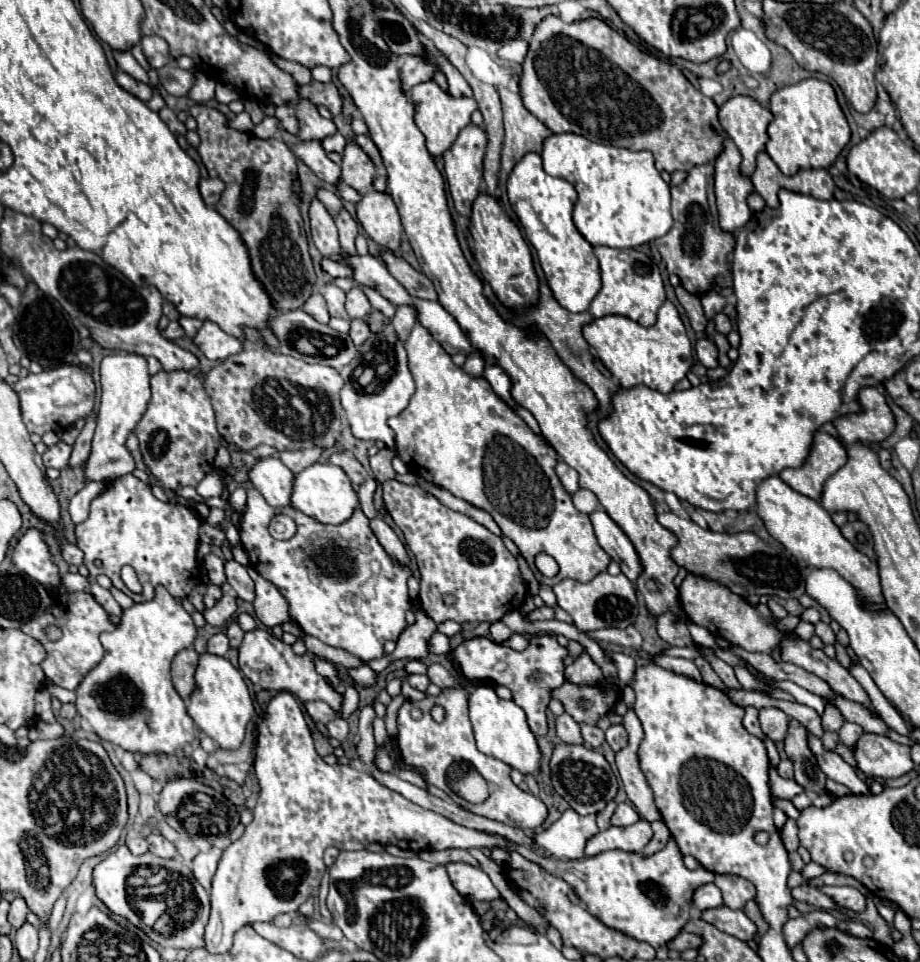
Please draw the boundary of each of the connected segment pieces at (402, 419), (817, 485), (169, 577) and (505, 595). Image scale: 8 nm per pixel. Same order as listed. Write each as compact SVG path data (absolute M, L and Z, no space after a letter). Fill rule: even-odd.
M421 323L413 327L409 339L405 341L405 349L409 355L409 371L417 389L409 405L387 423L395 431L395 447L407 469L423 477L427 483L439 485L451 491L455 497L461 497L467 503L491 513L501 531L515 541L539 583L553 587L563 579L591 581L599 571L605 571L611 563L611 555L597 543L589 515L575 509L571 495L561 485L555 473L557 451L543 439L543 435L533 433L527 423L517 417L515 411L495 395L495 391L491 391L487 379L471 377L457 367L451 361L451 355L439 347L439 343ZM537 553L547 553L559 563L559 573L555 577L547 579L539 573L533 561Z
M815 433L811 455L805 465L799 469L781 471L779 477L801 495L807 495L815 501L821 499L825 481L847 463L847 449L827 433Z
M131 473L125 477L119 477L111 481L93 501L91 501L91 515L87 521L79 523L75 527L77 535L77 547L85 553L85 567L89 569L91 577L95 575L107 575L117 589L121 589L125 595L129 595L135 603L151 599L155 587L161 583L167 587L167 591L173 597L187 597L195 585L201 583L201 569L199 569L199 559L197 559L197 545L199 545L199 527L201 527L201 517L187 505L175 505L169 501L159 501L153 493L151 487ZM95 559L101 559L101 567L95 567ZM131 565L139 577L139 583L143 585L143 593L133 593L127 589L127 585L121 579L121 567Z
M395 479L385 481L383 499L395 525L403 531L405 541L415 555L421 573L419 603L435 623L445 619L453 619L457 623L493 623L507 611L521 607L527 597L527 583L521 577L517 559L487 527L465 513L447 509L437 497L419 485L407 485ZM445 595L453 595L455 603L447 605L443 601Z

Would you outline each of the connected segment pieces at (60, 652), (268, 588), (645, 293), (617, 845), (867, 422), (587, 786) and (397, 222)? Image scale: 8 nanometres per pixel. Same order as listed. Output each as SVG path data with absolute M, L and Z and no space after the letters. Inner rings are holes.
M71 593L71 595L59 595L55 599L55 603L51 605L51 611L47 611L47 615L43 615L43 619L33 619L31 623L25 623L21 629L39 639L43 645L45 645L45 651L47 651L47 657L45 661L41 663L45 675L65 687L65 689L75 689L79 685L79 681L83 679L83 675L95 667L95 663L99 663L99 659L103 657L103 647L99 643L99 633L103 631L111 631L115 625L109 623L107 619L109 615L105 613L105 609L101 605L95 603L95 599L89 595L89 593ZM45 625L59 625L63 629L63 637L59 641L47 641L45 635L43 635L43 627Z
M247 567L247 569L249 569L251 579L255 581L255 593L257 593L257 599L253 603L255 617L265 627L275 627L275 625L289 621L287 601L283 599L279 589L273 583L269 583L267 579L263 579L255 569L251 569L251 567Z
M595 247L595 257L599 259L599 265L601 265L603 287L591 301L589 313L593 317L623 315L643 327L655 325L657 309L665 303L665 289L663 289L663 281L657 265L645 253L635 249Z
M639 819L637 823L633 823L629 827L609 827L609 829L601 831L599 835L591 837L587 841L585 853L587 853L587 857L599 855L609 849L641 853L643 847L651 841L651 837L653 837L651 825L645 819Z
M865 387L859 393L861 411L843 415L835 421L839 435L847 445L855 443L883 443L895 429L895 417L885 401L885 397L873 389Z
M567 743L557 745L549 765L555 791L571 805L571 809L575 809L581 815L597 815L607 807L607 803L615 799L619 791L617 777L613 775L613 769L607 763L607 759L601 753L587 749L583 745L567 745Z
M369 191L357 203L357 221L363 223L367 235L379 245L393 253L401 251L403 225L399 211L389 193Z

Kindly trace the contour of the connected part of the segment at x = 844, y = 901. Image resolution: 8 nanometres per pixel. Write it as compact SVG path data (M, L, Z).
M819 887L825 895L829 895L831 899L835 899L835 903L839 903L841 907L853 909L853 911L865 911L867 907L867 899L865 895L861 895L857 889L853 887Z

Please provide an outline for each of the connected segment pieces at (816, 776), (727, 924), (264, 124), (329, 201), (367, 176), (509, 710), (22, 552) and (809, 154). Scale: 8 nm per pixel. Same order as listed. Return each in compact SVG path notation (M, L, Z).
M789 719L785 737L785 753L795 765L795 781L807 789L809 795L819 795L825 789L825 775L809 747L809 737L797 719Z
M729 907L719 909L707 909L701 913L703 919L707 919L711 925L721 929L723 933L729 933L741 941L751 941L757 935L755 923L745 915L745 911L733 911Z
M267 115L259 125L255 125L253 133L255 133L255 135L259 135L259 139L269 139L269 137L275 137L279 129L281 129L279 119L277 119L277 117L269 117L269 115Z
M323 187L317 189L317 199L327 207L327 211L331 215L335 215L335 211L339 211L339 207L341 207L341 197L337 193L333 193L333 191L323 189Z
M355 141L347 143L341 169L343 169L343 181L357 191L363 191L365 187L369 187L373 183L375 165L371 163L367 153Z
M477 685L469 693L469 717L473 723L477 747L481 753L491 755L523 775L535 775L541 769L541 749L533 731L527 725L525 711L515 701L503 701L495 695L493 687Z
M29 529L17 543L13 551L13 563L17 569L27 573L29 577L37 579L49 589L55 589L59 585L59 571L51 561L51 555L47 551L47 545L43 543L43 537L37 529Z
M805 79L797 85L783 87L773 93L769 109L773 121L767 129L767 153L785 175L795 175L801 169L829 169L849 143L849 123L837 103L835 89L827 81Z

